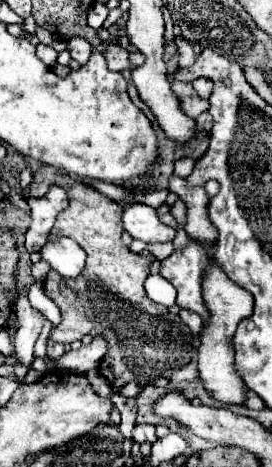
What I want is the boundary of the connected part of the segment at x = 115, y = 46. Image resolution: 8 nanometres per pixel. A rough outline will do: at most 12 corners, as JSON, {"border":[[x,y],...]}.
{"border":[[112,40],[104,58],[108,68],[120,72],[130,68],[128,50]]}

